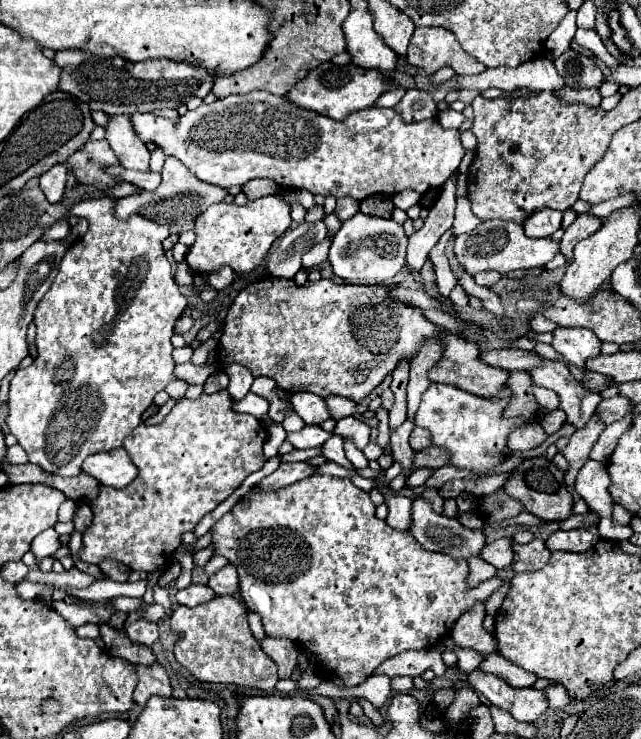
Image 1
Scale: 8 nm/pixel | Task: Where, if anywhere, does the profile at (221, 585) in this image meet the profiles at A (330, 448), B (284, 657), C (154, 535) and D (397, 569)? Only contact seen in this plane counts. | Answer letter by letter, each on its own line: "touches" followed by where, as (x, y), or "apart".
A: apart
B: apart
C: apart
D: touches (237, 574)

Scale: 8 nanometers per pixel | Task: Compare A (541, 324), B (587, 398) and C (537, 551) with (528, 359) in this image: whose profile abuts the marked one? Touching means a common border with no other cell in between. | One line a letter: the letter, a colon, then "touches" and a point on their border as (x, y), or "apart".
A: apart
B: touches (535, 365)
C: apart

